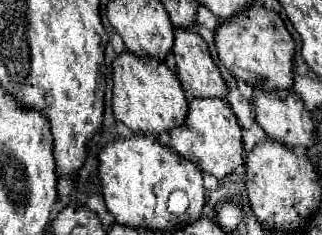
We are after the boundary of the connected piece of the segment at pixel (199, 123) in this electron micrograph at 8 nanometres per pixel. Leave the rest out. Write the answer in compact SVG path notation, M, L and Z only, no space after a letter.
M193 98L193 100L189 100L189 114L187 114L185 124L181 128L171 130L169 136L171 136L171 148L179 156L195 162L205 174L211 174L217 180L223 180L237 166L241 166L245 162L239 120L233 114L231 106L221 98Z

